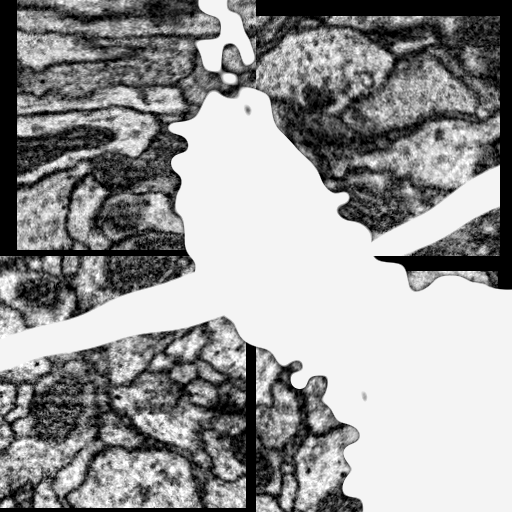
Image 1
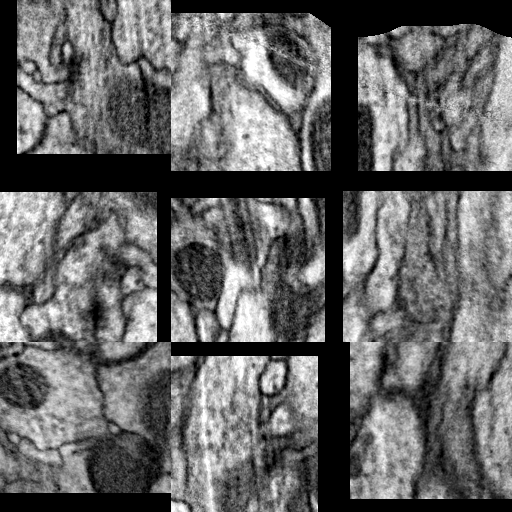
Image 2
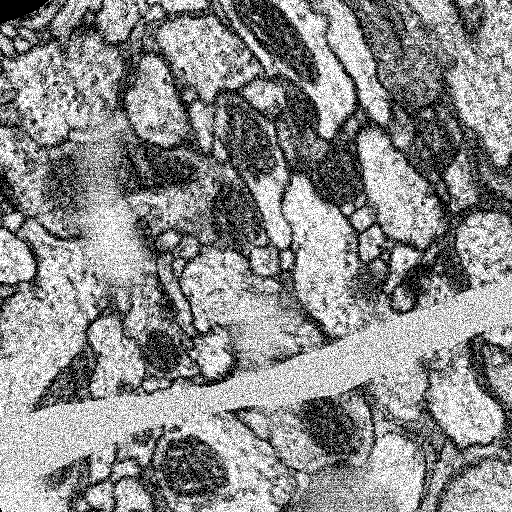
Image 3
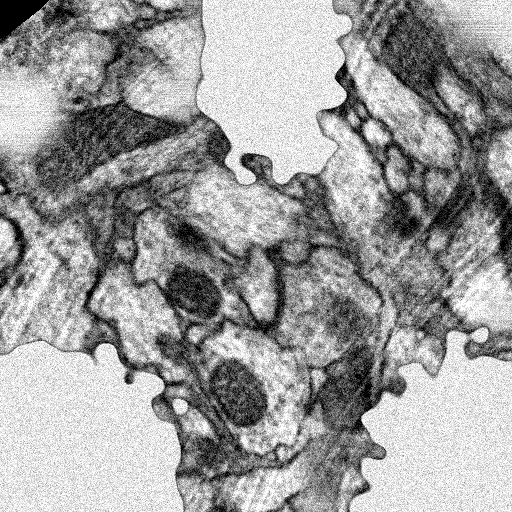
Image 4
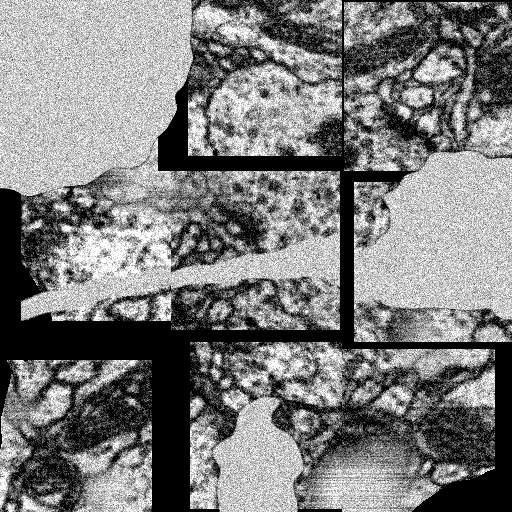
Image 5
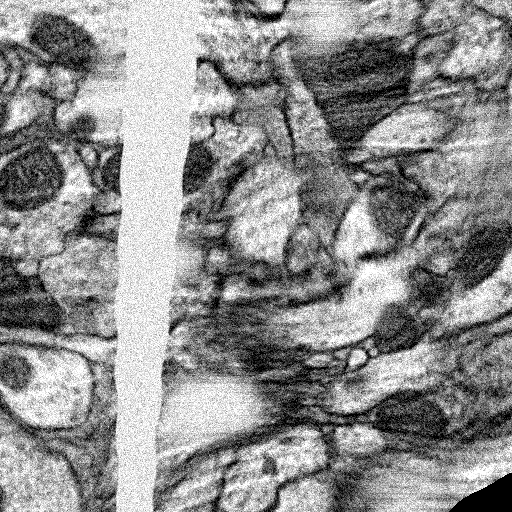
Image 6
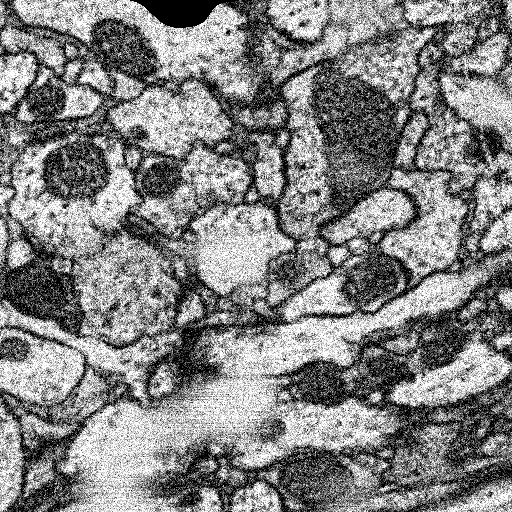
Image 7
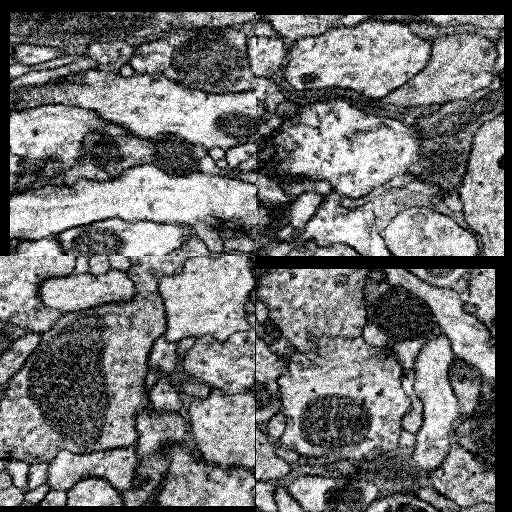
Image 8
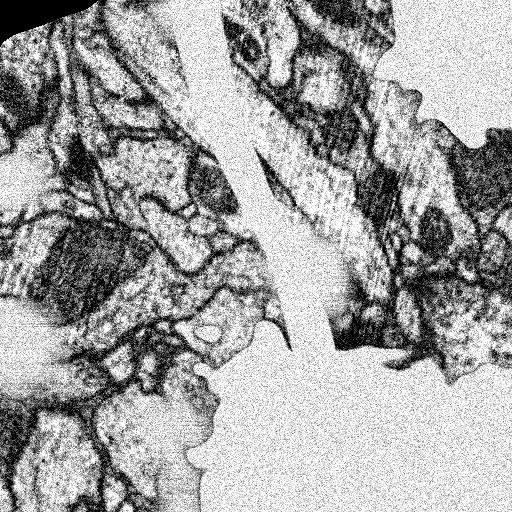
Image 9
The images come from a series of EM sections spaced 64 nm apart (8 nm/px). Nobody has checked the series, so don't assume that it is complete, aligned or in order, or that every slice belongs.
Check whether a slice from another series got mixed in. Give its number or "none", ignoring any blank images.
5

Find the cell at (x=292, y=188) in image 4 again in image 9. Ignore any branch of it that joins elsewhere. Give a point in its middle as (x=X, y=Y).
(x=274, y=308)

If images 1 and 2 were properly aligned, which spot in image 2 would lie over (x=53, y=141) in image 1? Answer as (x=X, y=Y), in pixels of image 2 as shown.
(x=348, y=198)

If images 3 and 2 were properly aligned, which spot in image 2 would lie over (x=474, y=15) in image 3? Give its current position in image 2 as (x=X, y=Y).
(x=510, y=259)

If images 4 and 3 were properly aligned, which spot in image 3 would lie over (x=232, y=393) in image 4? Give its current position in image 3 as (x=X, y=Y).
(x=184, y=464)

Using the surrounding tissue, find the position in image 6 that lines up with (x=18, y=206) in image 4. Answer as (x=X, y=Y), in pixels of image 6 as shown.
(x=289, y=24)

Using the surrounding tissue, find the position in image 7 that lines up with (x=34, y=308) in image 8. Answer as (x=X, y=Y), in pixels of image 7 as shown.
(x=408, y=187)

